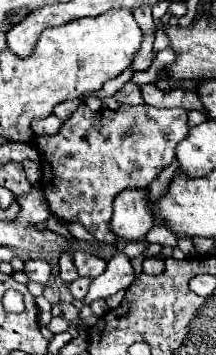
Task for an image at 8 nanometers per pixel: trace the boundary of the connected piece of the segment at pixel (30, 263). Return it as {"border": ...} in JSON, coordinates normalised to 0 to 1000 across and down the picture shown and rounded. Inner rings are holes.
{"border":[[[144,727],[116,738],[106,766],[134,777],[134,789],[190,800],[190,806],[227,806],[227,777],[236,777],[236,749],[227,738],[190,732],[190,727]]]}

